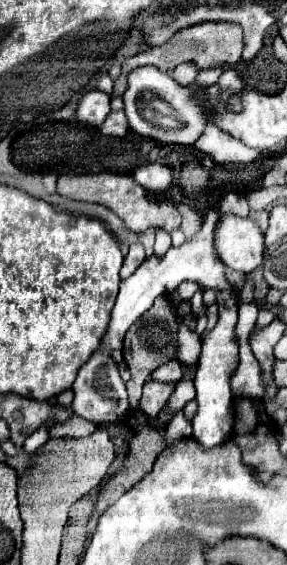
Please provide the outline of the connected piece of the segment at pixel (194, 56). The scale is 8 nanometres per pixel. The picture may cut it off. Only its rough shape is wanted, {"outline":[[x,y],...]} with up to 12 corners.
{"outline":[[200,22],[122,66],[114,96],[140,66],[170,72],[182,62],[200,70],[242,60],[238,24]]}

